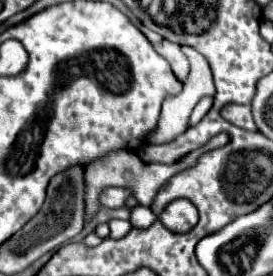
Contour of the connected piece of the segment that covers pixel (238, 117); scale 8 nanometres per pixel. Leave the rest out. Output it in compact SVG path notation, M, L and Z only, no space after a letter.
M227 105L227 107L221 109L221 115L229 123L233 123L233 125L237 125L241 129L257 131L257 127L253 123L253 117L251 117L251 105Z

